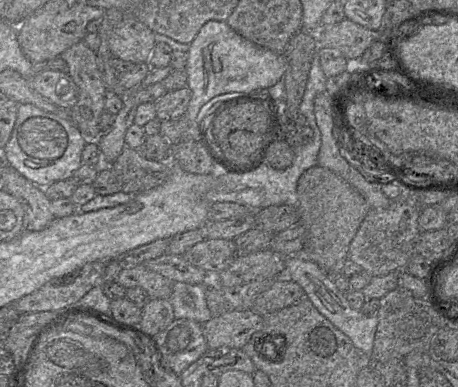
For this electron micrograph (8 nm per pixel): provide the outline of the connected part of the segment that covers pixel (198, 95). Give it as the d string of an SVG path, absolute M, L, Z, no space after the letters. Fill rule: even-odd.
M211 20L206 22L190 43L185 66L187 87L191 90L185 116L192 127L194 138L196 116L210 100L221 94L255 94L267 92L285 74L285 56L260 47L241 37L226 22Z

